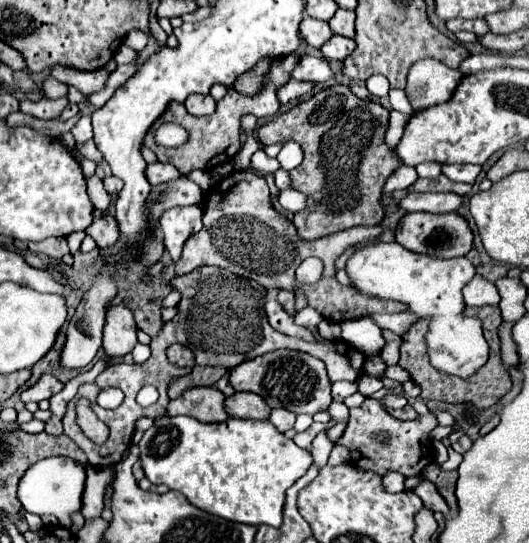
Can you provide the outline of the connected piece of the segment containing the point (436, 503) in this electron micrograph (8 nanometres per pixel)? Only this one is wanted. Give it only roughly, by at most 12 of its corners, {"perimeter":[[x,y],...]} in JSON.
{"perimeter":[[423,480],[415,494],[425,508],[449,514],[449,506],[441,500],[433,482]]}

